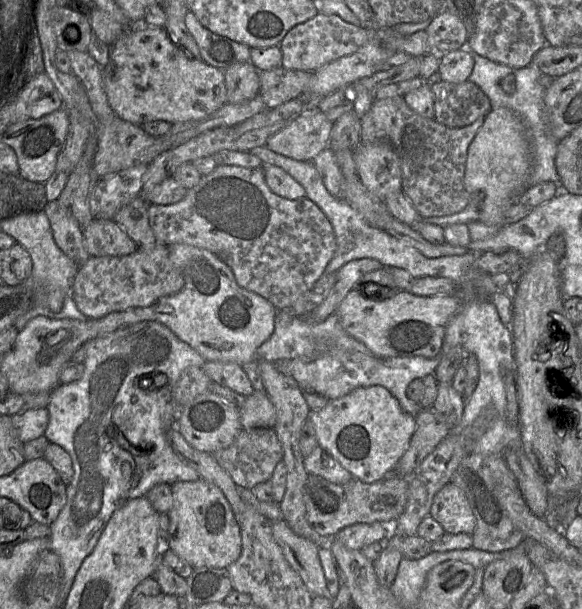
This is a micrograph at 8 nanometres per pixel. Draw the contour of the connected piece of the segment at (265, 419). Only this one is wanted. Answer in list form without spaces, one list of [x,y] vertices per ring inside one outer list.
[[[254,391],[246,396],[239,413],[243,429],[274,429],[276,424],[276,409],[266,392]]]

